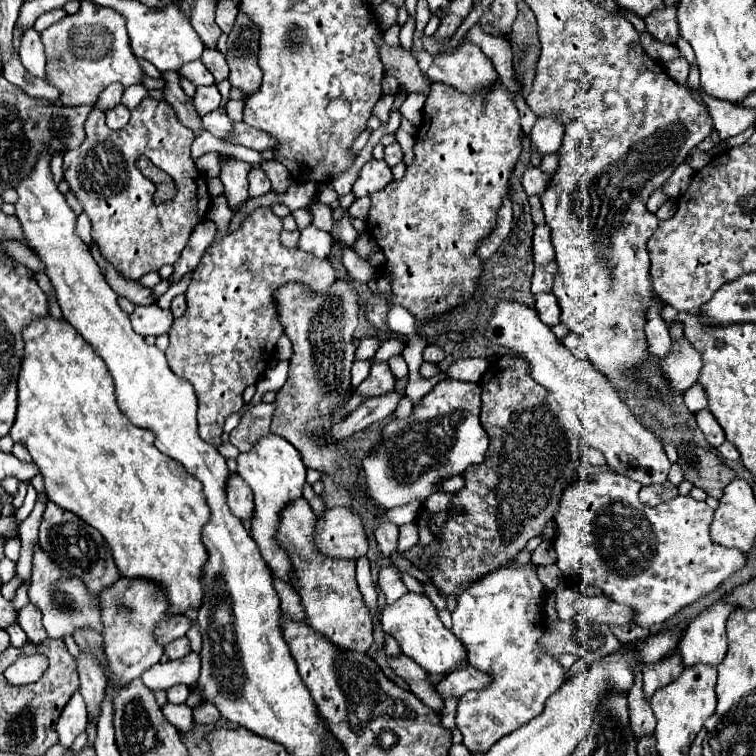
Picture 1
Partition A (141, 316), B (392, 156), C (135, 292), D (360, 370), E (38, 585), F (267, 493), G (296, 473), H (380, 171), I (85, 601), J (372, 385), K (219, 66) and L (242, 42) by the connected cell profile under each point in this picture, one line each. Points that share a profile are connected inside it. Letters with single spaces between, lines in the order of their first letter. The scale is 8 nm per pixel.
A
B
C
D
E I
F G
H
J
K
L

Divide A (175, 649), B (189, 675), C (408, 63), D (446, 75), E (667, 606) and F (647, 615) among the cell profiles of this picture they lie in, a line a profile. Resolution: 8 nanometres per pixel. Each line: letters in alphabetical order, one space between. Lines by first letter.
A
B
C
D
E F

